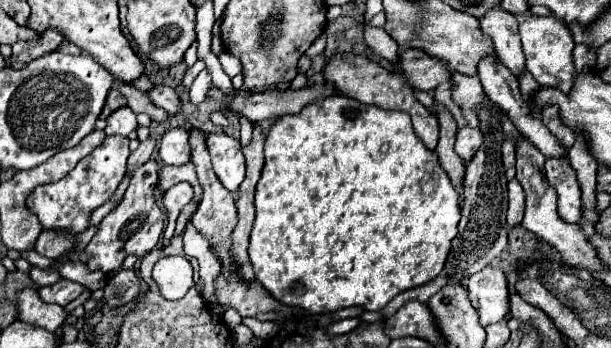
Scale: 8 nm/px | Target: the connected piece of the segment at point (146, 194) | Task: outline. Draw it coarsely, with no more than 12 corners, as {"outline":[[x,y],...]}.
{"outline":[[153,159],[133,173],[125,199],[85,249],[89,269],[119,269],[157,245],[165,217]]}

